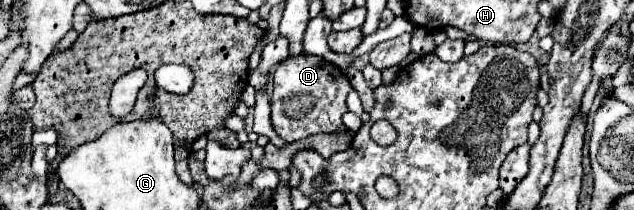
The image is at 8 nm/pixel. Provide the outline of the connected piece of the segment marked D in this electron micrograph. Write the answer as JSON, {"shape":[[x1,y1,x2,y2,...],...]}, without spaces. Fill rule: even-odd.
{"shape":[[289,56,279,62,273,74,273,96,271,96,271,124,273,130,285,142,297,142,305,136,319,132,337,132,343,130,341,116,347,112,347,94,351,84,347,76,331,62,321,56],[307,98,313,100,313,106,307,108]]}

